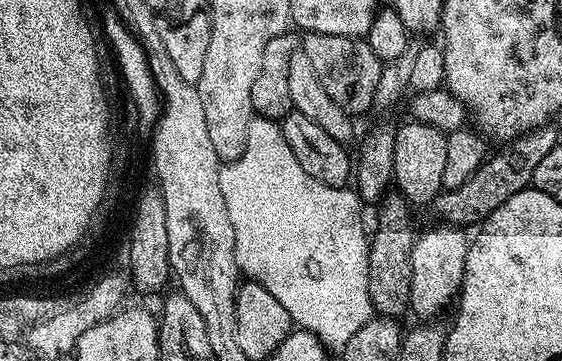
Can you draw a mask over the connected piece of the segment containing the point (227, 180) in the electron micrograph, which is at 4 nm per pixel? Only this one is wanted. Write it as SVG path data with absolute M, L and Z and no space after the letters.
M254 115L240 156L222 167L219 186L223 190L223 202L227 202L227 214L231 214L231 226L235 226L238 269L248 279L271 290L298 329L328 338L340 332L352 334L374 319L369 293L371 240L367 232L365 236L365 220L361 217L363 201L352 187L332 188L311 178L299 166L295 154L291 154L291 146L287 146L278 121Z

